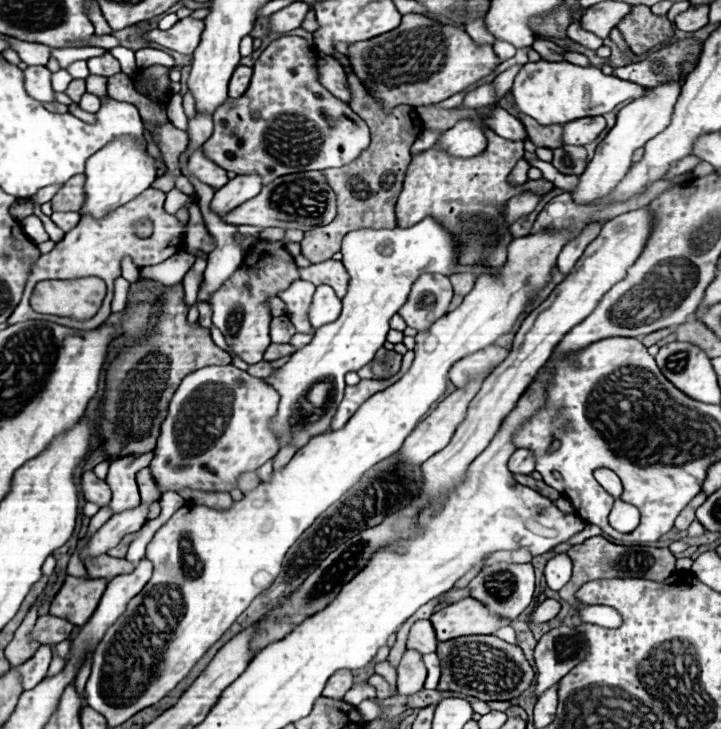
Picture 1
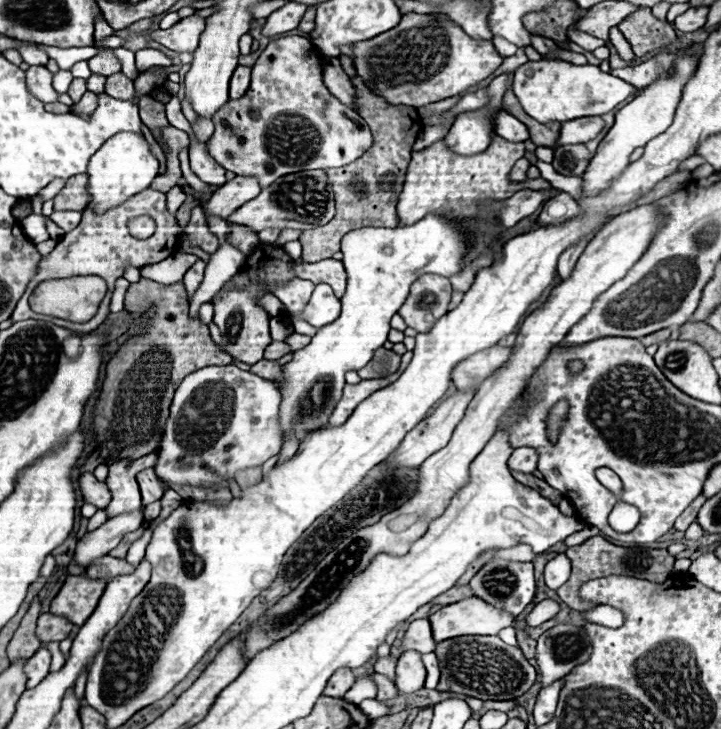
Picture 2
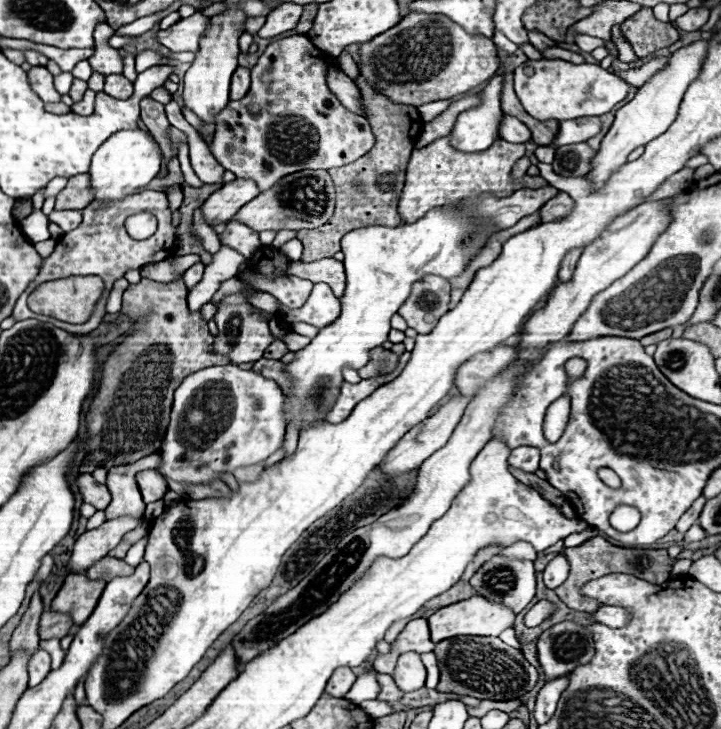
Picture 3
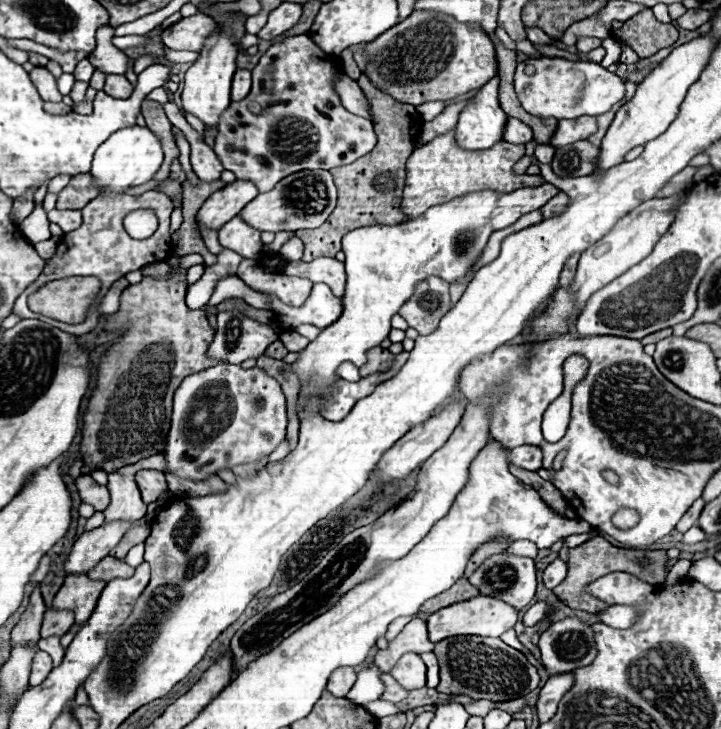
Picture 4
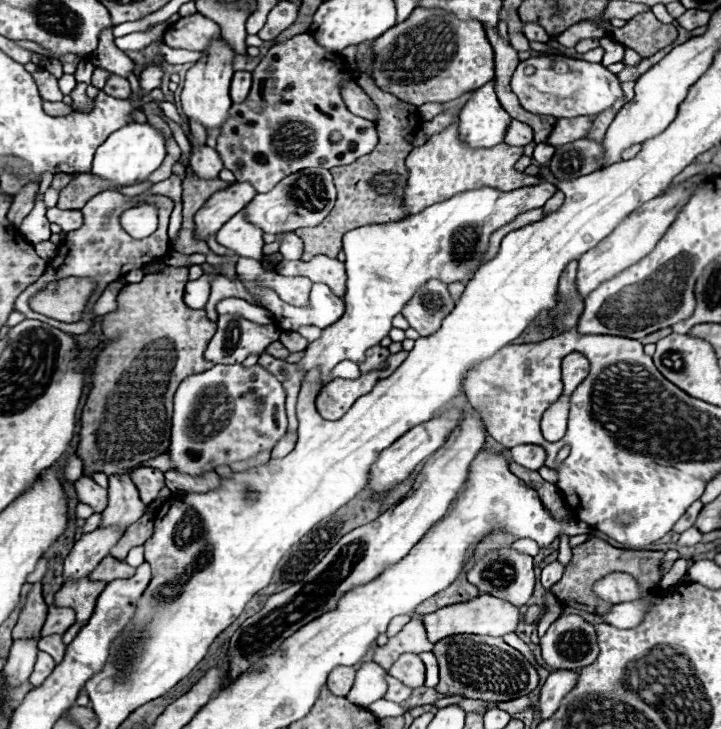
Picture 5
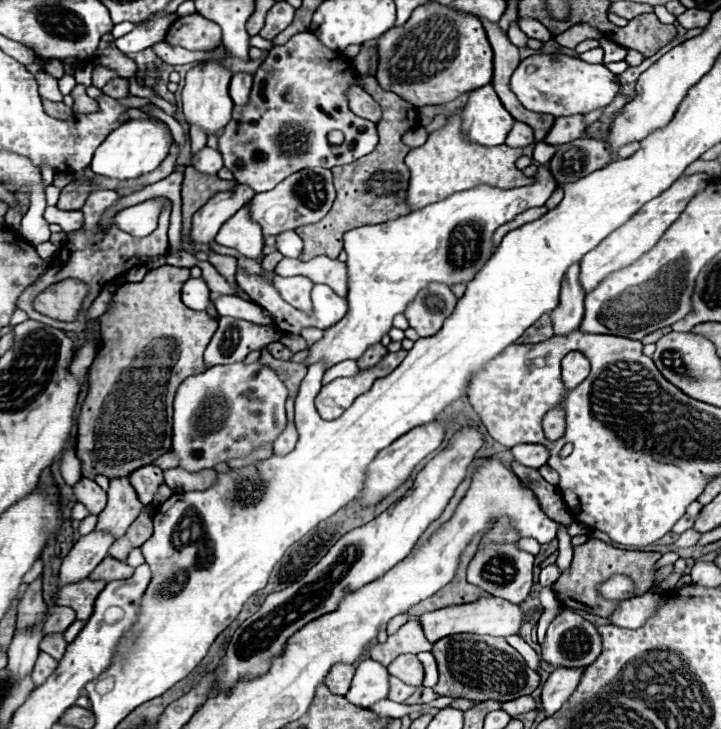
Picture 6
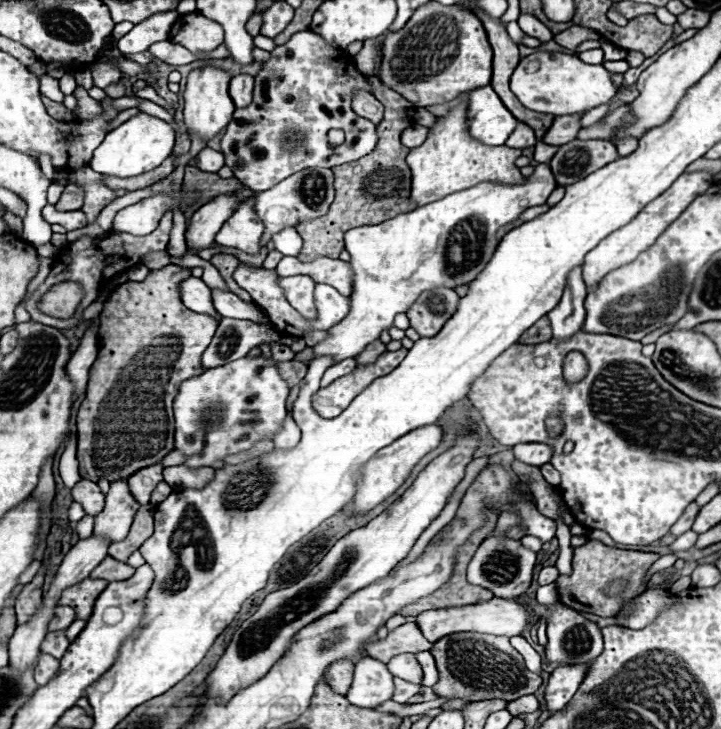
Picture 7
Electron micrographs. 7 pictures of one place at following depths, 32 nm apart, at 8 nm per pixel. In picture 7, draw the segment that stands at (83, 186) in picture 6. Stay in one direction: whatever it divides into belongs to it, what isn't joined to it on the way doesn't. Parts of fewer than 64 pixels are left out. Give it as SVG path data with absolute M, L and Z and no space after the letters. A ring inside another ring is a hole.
M66 186L66 190L64 190L64 194L62 194L62 198L58 200L58 204L56 204L56 210L60 210L60 212L70 212L70 210L80 210L82 208L82 200L84 200L84 196L82 196L82 190L78 188L78 186Z

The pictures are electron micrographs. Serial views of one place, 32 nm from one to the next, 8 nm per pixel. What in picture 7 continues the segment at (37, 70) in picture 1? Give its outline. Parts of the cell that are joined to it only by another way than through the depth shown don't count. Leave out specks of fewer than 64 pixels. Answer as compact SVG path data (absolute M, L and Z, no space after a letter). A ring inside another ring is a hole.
M42 74L40 76L40 92L44 96L48 96L50 100L54 100L54 102L64 102L64 94L58 88L58 80L50 78L48 74Z

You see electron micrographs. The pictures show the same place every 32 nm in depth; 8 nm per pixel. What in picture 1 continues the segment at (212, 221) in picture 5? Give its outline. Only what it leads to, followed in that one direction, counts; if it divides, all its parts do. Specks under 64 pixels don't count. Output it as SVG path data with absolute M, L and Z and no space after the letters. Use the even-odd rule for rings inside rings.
M244 174L228 180L222 190L214 192L214 198L210 202L210 210L218 216L226 216L230 210L240 206L242 202L254 198L260 192L262 184L256 174Z

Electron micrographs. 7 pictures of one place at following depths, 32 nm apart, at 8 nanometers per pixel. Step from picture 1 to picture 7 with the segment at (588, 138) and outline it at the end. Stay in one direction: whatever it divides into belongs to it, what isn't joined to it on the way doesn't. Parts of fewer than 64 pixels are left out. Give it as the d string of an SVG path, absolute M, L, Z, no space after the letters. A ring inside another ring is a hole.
M578 114L556 116L550 130L544 134L542 142L550 144L550 146L562 146L572 142L578 136L580 130L580 116Z

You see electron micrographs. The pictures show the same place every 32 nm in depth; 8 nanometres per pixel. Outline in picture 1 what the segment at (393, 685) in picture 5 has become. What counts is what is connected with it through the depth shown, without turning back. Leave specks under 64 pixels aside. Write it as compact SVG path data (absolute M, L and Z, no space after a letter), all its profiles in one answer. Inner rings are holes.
M374 674L374 676L370 676L370 684L378 690L378 700L384 700L384 698L390 698L392 696L392 690L390 690L390 684L382 678L382 676L378 676L378 674Z

